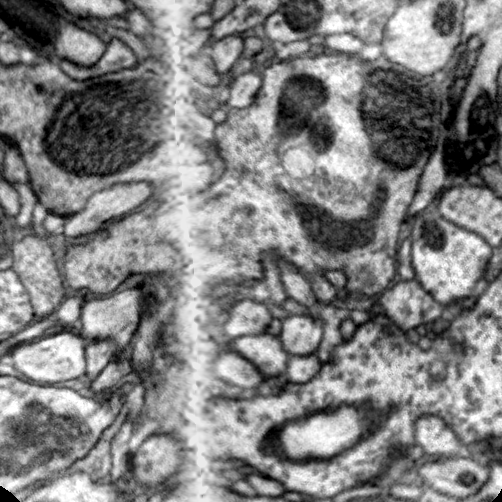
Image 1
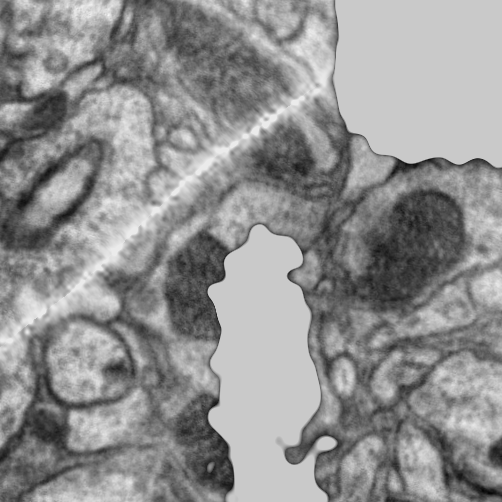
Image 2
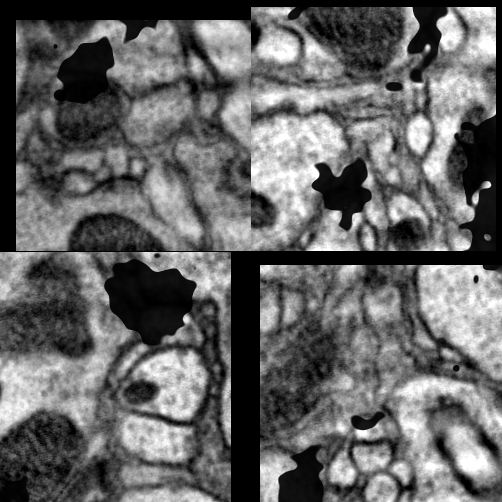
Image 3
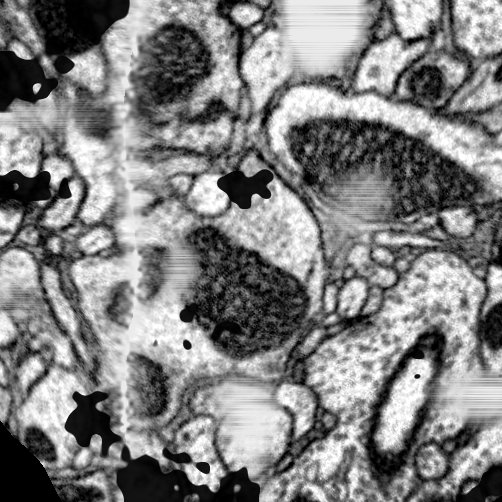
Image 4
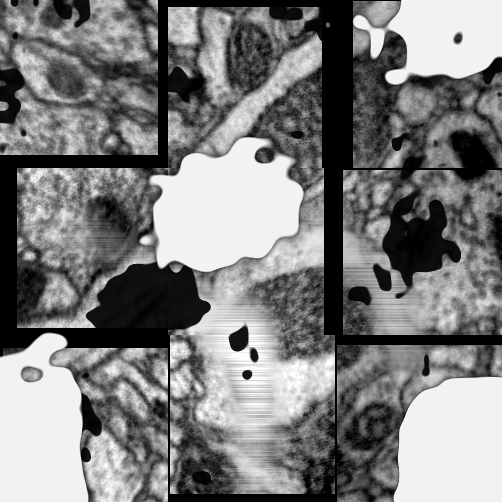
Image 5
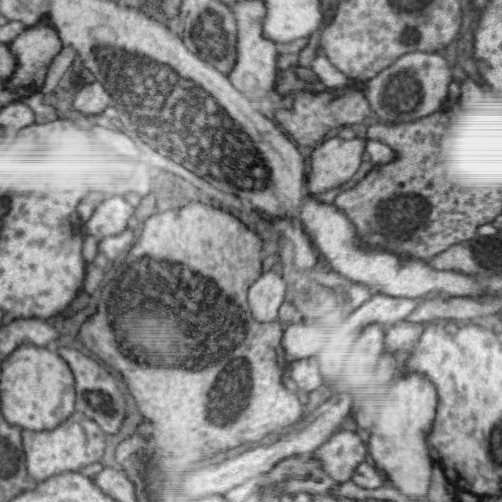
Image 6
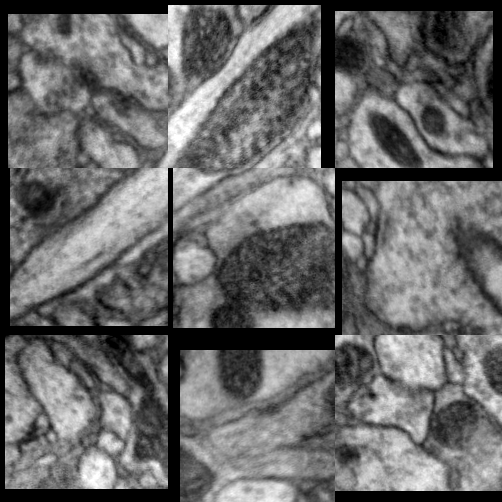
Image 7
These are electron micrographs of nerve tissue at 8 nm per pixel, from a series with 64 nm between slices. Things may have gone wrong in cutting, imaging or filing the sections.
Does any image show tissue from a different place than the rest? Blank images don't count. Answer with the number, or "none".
none

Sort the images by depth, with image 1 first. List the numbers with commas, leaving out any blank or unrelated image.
1, 3, 2, 4, 6, 5, 7

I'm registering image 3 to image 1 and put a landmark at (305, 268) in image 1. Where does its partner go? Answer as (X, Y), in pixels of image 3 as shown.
(59, 280)

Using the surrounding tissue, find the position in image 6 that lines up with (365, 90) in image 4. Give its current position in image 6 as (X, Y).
(245, 96)

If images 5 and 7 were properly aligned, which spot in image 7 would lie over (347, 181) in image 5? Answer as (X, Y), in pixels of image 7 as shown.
(283, 146)

